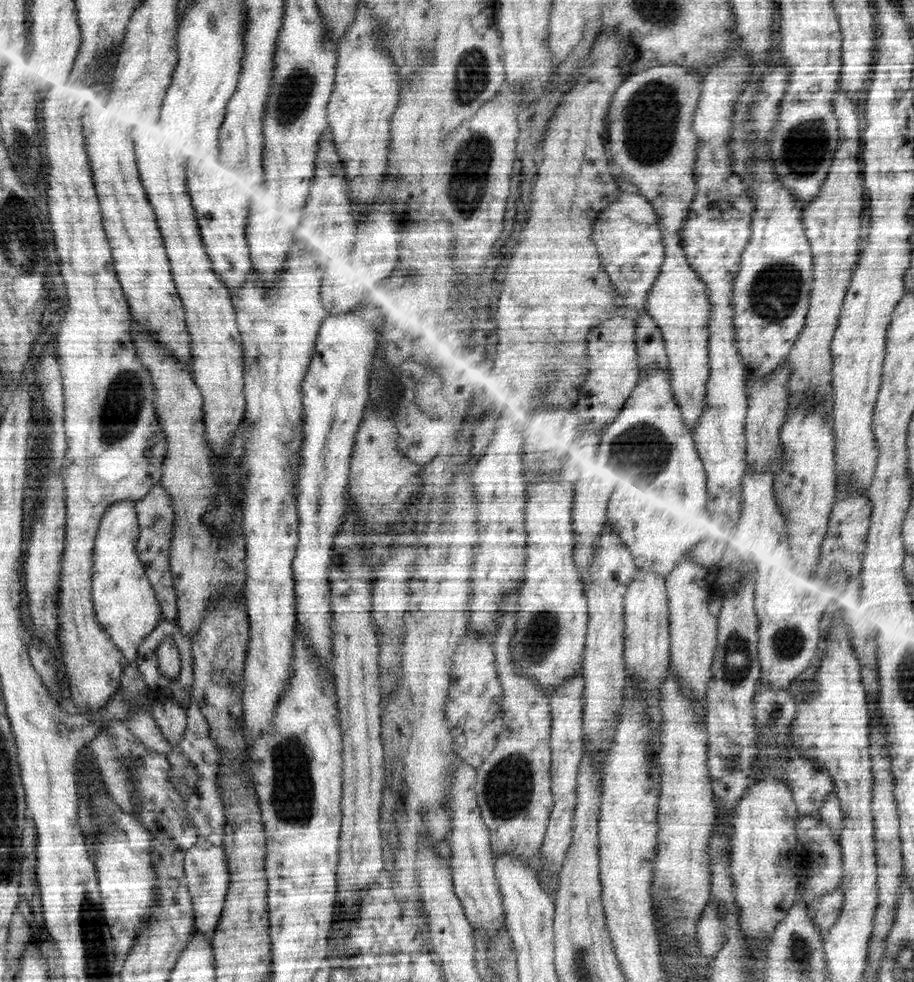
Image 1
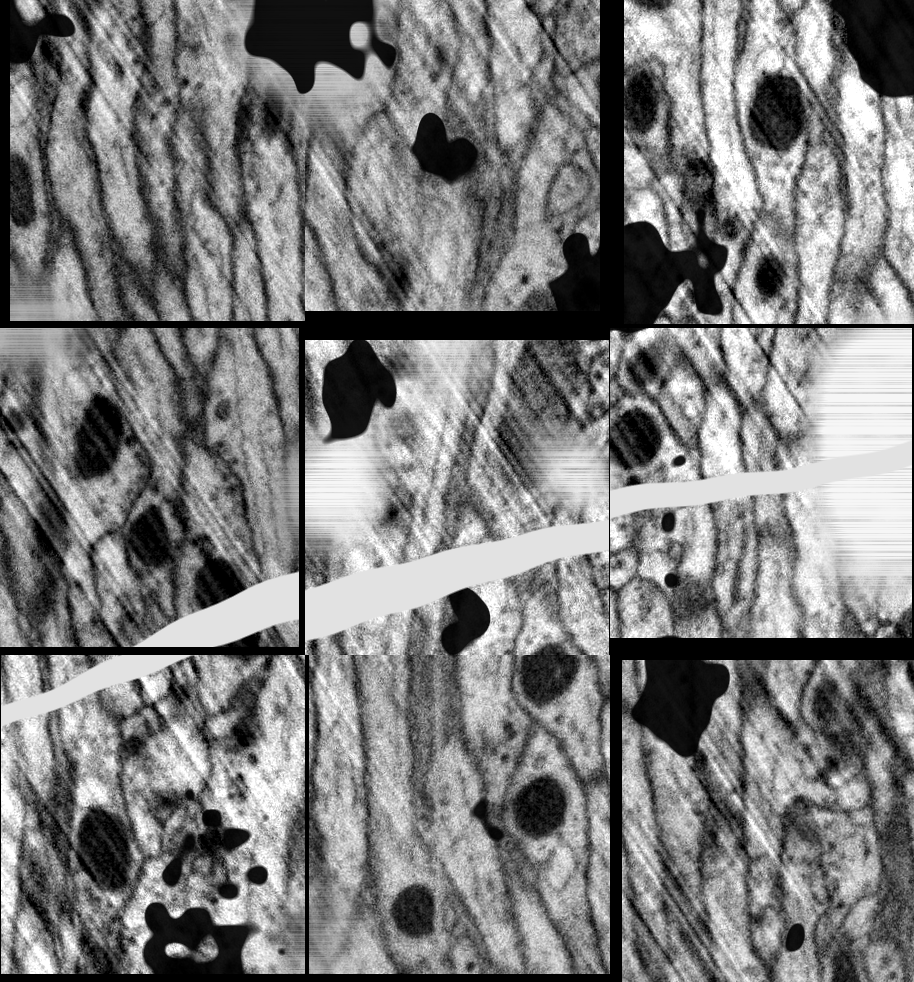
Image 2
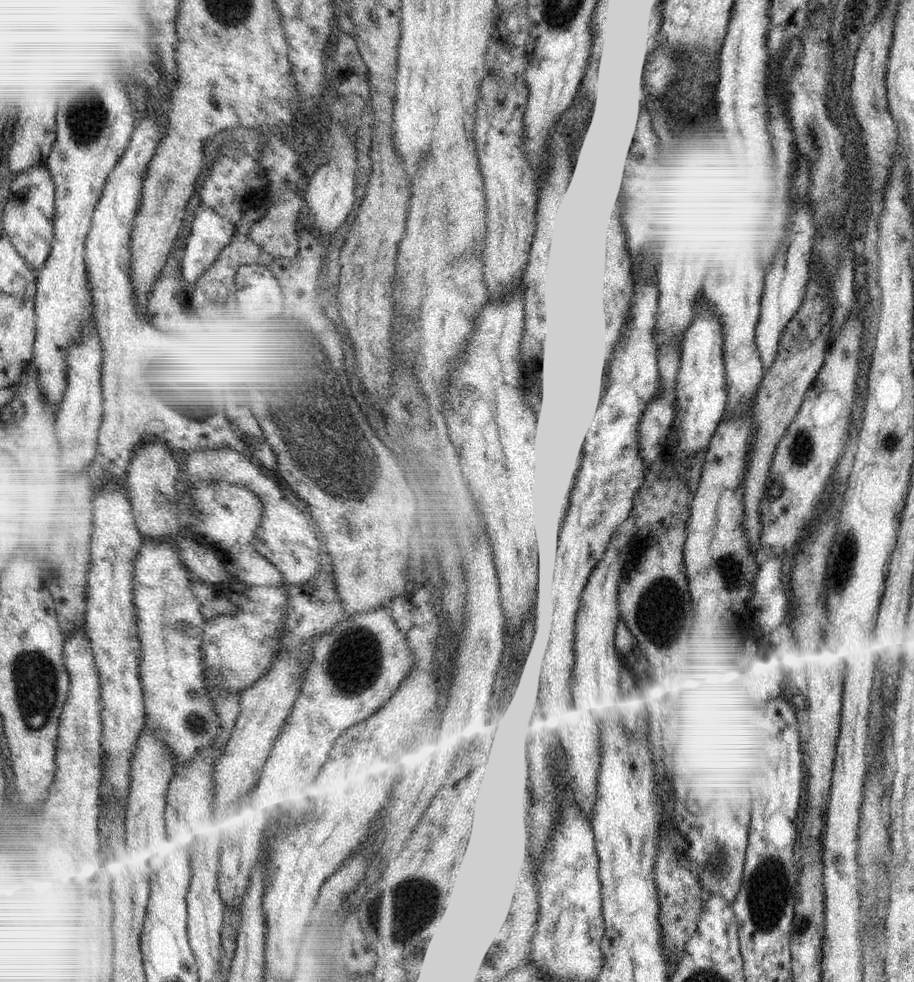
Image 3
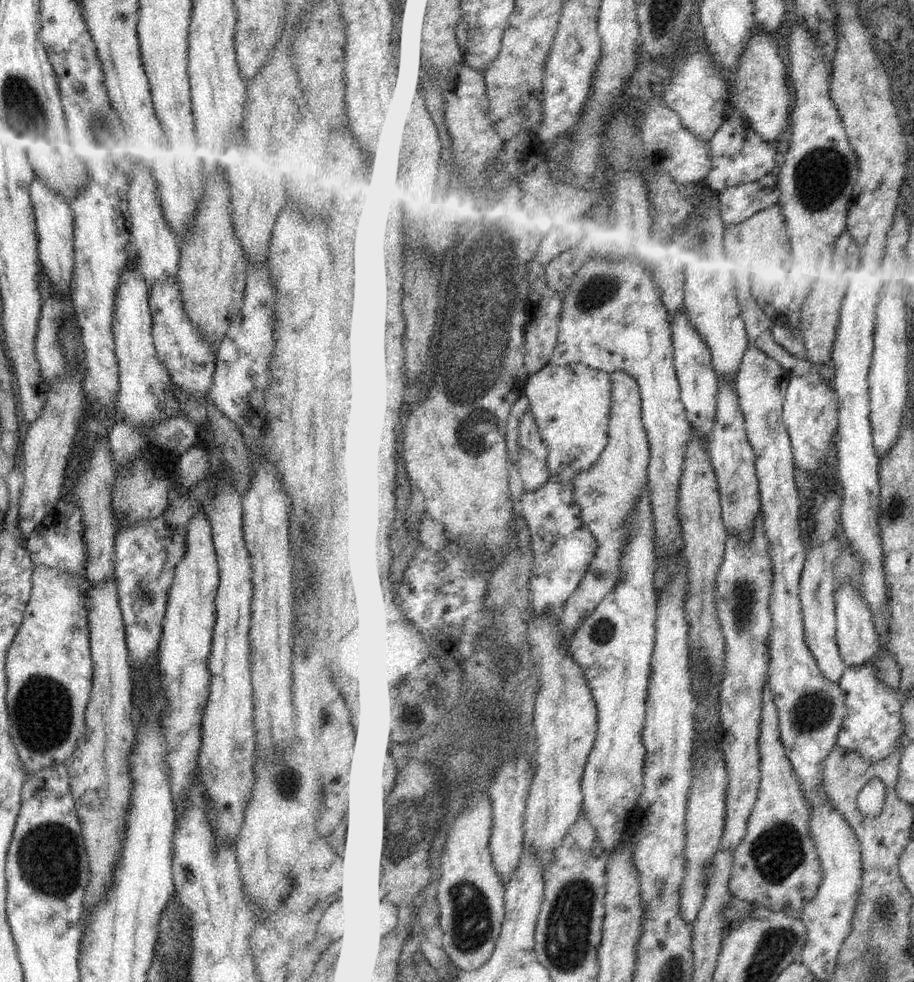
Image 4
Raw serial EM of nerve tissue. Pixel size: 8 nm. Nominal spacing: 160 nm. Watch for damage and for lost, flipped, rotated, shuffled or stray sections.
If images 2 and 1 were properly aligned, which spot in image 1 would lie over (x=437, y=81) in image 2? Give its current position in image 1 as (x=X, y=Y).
(x=463, y=103)

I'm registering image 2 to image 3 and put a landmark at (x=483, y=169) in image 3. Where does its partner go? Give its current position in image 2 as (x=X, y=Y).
(x=358, y=105)

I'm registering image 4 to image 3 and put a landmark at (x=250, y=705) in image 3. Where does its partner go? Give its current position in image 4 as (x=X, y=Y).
(x=560, y=607)

